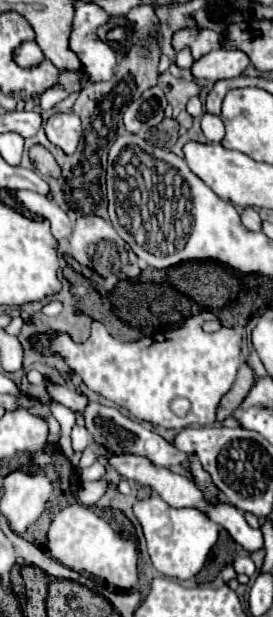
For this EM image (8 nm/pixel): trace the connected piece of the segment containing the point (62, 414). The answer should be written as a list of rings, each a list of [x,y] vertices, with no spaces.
[[[47,404],[47,406],[51,410],[51,414],[57,418],[57,422],[61,424],[61,440],[59,440],[59,444],[61,444],[65,456],[71,458],[73,450],[71,450],[69,434],[71,434],[71,428],[75,426],[75,422],[77,422],[77,412],[73,412],[73,410],[69,410],[67,406],[61,406],[61,404]]]

